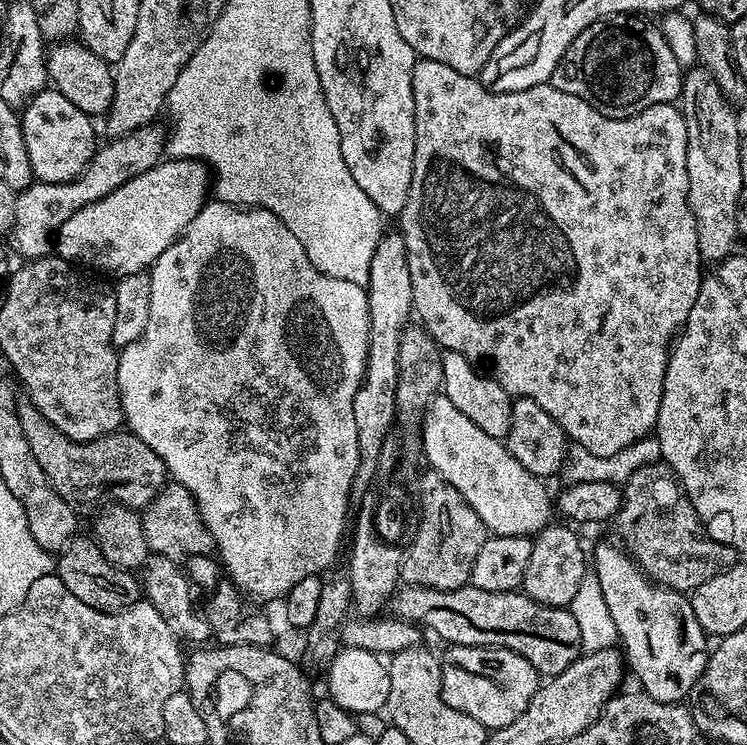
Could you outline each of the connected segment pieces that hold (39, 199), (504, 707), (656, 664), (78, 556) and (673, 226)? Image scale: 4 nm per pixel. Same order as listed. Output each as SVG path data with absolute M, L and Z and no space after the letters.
M153 122L142 126L140 129L134 130L132 133L128 133L125 136L118 136L112 139L109 139L107 142L109 144L101 143L94 155L92 155L92 161L86 166L86 170L82 170L82 174L78 178L74 178L70 182L62 182L61 184L42 184L39 182L34 182L30 185L26 191L19 193L16 197L16 210L14 216L14 226L10 233L10 239L12 239L12 244L10 243L10 248L13 253L16 252L23 258L25 261L37 260L43 256L49 255L53 251L54 241L56 239L56 233L60 231L60 227L72 214L78 214L78 210L82 210L84 206L90 206L94 202L98 202L100 198L106 198L106 194L114 194L114 190L118 190L118 186L122 186L126 182L130 182L130 178L138 178L138 174L146 174L146 170L150 170L154 165L160 163L161 160L165 159L166 156L166 132L162 127L159 128L159 123Z
M453 644L447 651L440 661L442 698L454 710L462 710L462 714L470 714L470 718L482 722L486 729L510 726L510 722L530 706L542 683L540 673L522 658L522 654L514 654L505 648Z
M619 543L600 544L596 553L591 553L590 560L594 571L598 574L602 596L606 598L606 607L610 609L610 618L614 618L614 626L619 643L623 646L630 672L636 675L639 687L650 698L667 704L680 704L691 693L701 674L708 669L710 640L702 630L698 618L694 618L691 599L683 592L675 592L649 580L640 565L628 555Z
M83 534L73 536L59 553L54 575L60 579L62 586L66 586L66 590L70 590L70 594L74 594L74 598L86 602L86 606L94 606L94 610L99 612L121 612L142 599L141 581L131 571L116 568L108 562L100 553L96 541Z
M420 58L420 59L417 59L417 62L416 62L416 66L415 66L415 68L414 68L414 120L415 120L415 122L416 122L416 141L415 141L415 142L414 142L414 174L413 174L413 175L412 175L412 181L411 181L411 182L410 182L410 194L409 194L409 195L408 195L408 201L407 201L407 202L406 202L406 206L405 206L405 207L404 207L404 208L403 208L403 210L402 210L402 211L401 211L401 212L400 212L400 215L399 215L399 217L398 217L398 223L400 223L400 225L398 225L398 231L399 231L399 233L400 233L400 235L401 235L401 236L403 236L403 237L404 237L404 241L405 241L405 242L406 242L406 250L407 250L407 251L408 251L408 265L409 265L409 266L410 266L410 282L411 282L411 283L412 283L412 307L413 307L413 309L414 309L414 312L415 312L415 315L416 315L416 316L417 316L417 317L418 317L418 316L419 316L419 315L420 315L420 320L421 320L421 321L420 321L420 320L419 320L419 323L420 323L420 324L421 324L421 325L422 325L422 327L423 327L423 329L424 329L424 331L425 331L425 332L427 332L427 333L428 333L428 335L429 335L429 336L431 336L431 338L432 338L432 340L433 340L433 342L434 342L434 343L436 343L436 344L438 344L438 345L440 345L440 347L441 347L441 349L443 349L443 351L444 351L444 352L457 352L457 353L458 353L458 354L462 354L462 358L466 358L466 359L467 359L467 360L469 360L469 362L470 362L470 363L471 363L471 364L473 364L473 366L475 366L475 368L478 368L478 369L480 369L480 371L481 371L481 372L483 372L483 373L484 373L484 375L486 375L486 376L488 376L488 377L489 377L489 378L491 378L491 380L493 380L493 381L494 381L494 382L498 382L498 386L502 386L502 390L506 390L506 391L507 391L507 392L508 392L508 394L509 394L509 396L511 396L511 397L513 397L513 398L515 398L515 397L518 397L518 396L525 396L525 397L526 397L526 398L534 398L534 402L538 402L538 406L542 406L542 410L546 410L546 414L550 414L550 418L554 418L554 422L558 422L558 426L562 426L562 430L563 430L563 431L564 431L564 434L565 434L565 436L567 436L567 437L568 437L568 439L569 439L569 441L571 441L571 443L572 443L572 444L573 444L573 445L576 445L576 446L579 446L579 447L582 447L582 448L585 448L585 449L586 449L586 450L590 450L590 454L598 454L598 455L599 455L599 456L609 456L609 455L610 455L610 454L618 454L618 450L626 450L626 446L634 446L634 442L638 442L638 441L639 441L639 440L642 440L642 439L644 439L644 437L645 437L645 436L651 436L651 435L653 435L653 432L654 432L654 429L655 429L655 427L656 427L656 419L657 419L657 418L658 418L658 410L659 410L659 409L660 409L660 403L661 403L661 402L662 402L662 394L663 394L663 393L664 393L664 379L665 379L665 378L666 378L666 366L667 366L667 365L668 365L668 353L669 353L669 352L671 352L671 350L672 350L672 345L673 345L673 343L674 343L674 341L675 341L675 339L676 339L676 337L677 337L677 335L678 335L678 333L679 333L679 332L680 332L680 331L681 331L681 329L683 329L683 327L684 327L684 323L685 323L685 322L687 322L687 320L688 320L688 315L689 315L689 314L690 314L690 310L691 310L691 309L692 309L692 307L693 307L693 306L694 306L694 302L695 302L695 301L696 301L696 299L697 299L697 298L698 298L698 290L699 290L699 289L700 289L700 281L701 281L701 279L702 279L702 271L701 271L701 272L700 272L700 268L701 268L701 269L702 269L702 261L701 261L701 258L700 258L700 251L699 251L699 250L698 250L698 226L697 226L697 225L696 225L696 219L695 219L695 218L694 218L694 214L693 214L693 213L692 213L692 211L691 211L691 210L690 210L690 202L689 202L689 201L688 201L688 171L687 171L687 170L686 170L686 122L685 122L685 121L684 121L684 114L683 114L683 111L681 111L681 109L680 109L680 108L679 108L679 107L677 107L677 105L676 105L676 104L675 104L675 103L671 103L671 104L655 104L655 105L654 105L654 106L650 106L650 107L649 107L649 108L647 108L647 109L646 109L646 110L642 110L642 111L641 111L641 112L639 112L639 113L638 113L638 114L634 114L634 115L633 115L633 116L629 116L629 117L628 117L628 119L626 119L626 120L623 120L623 119L622 119L622 118L610 118L610 117L609 117L609 116L607 116L607 115L606 115L606 114L602 114L602 113L601 113L601 112L599 112L599 111L598 111L598 110L594 110L594 106L590 106L590 102L582 102L582 98L574 98L574 94L566 94L566 93L565 93L565 92L563 92L563 91L562 91L562 90L558 90L558 89L557 89L557 88L556 88L556 87L555 87L555 86L554 86L554 85L552 85L552 83L551 83L551 82L549 82L549 83L546 83L546 84L539 84L539 85L538 85L538 86L534 86L534 87L533 87L533 88L531 88L531 89L530 89L530 90L526 90L526 91L525 91L525 92L491 92L491 90L490 90L490 89L488 89L488 88L487 88L487 86L485 86L485 84L482 84L482 83L480 83L480 81L479 81L479 79L477 79L477 77L476 77L476 76L467 76L467 75L466 75L466 74L458 74L458 70L450 70L450 66L442 66L442 62L434 62L434 61L433 61L433 60L426 60L426 59L423 59L423 58Z

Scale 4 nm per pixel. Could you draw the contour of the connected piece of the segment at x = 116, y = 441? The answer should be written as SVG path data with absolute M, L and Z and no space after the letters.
M21 398L18 402L18 418L22 422L22 431L26 433L26 442L30 442L30 450L34 458L38 458L38 466L42 466L48 483L73 506L110 500L113 505L143 510L169 483L170 477L162 458L158 458L142 438L130 431L112 432L96 440L71 440L28 398Z

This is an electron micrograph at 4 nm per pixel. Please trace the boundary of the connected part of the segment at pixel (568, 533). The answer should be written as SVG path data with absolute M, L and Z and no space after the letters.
M564 522L556 523L549 523L532 540L530 566L526 566L522 591L525 596L539 604L551 608L568 608L574 594L578 594L578 586L582 586L582 574L589 571L590 564L586 559L586 552L584 556L584 548L580 545L579 538L576 537L577 529Z

